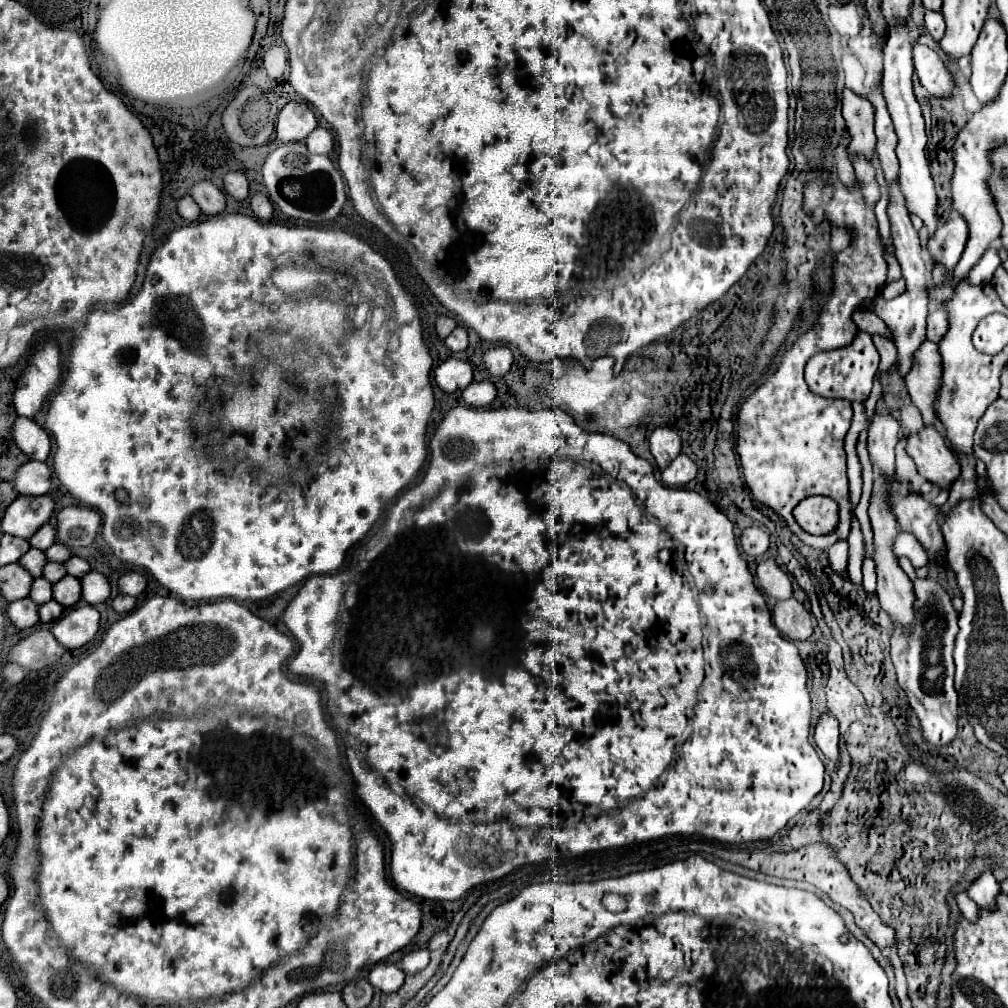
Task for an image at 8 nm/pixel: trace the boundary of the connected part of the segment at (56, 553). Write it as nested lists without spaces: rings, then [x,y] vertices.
[[[60,542],[52,544],[52,548],[48,548],[44,554],[46,554],[46,558],[48,558],[48,560],[52,560],[52,562],[62,562],[62,564],[72,556],[70,548],[68,548],[68,546],[64,546],[64,544],[60,544]]]

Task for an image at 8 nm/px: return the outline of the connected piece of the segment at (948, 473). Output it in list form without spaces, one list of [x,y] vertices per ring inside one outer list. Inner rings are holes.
[[[934,424],[924,426],[918,434],[906,436],[904,450],[914,460],[918,472],[936,486],[948,488],[960,476],[960,464]]]

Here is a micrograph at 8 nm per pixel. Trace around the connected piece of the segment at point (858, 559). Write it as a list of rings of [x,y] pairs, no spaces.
[[[852,524],[852,536],[848,536],[850,558],[848,558],[848,578],[852,584],[862,586],[862,560],[864,560],[864,542],[858,524]]]

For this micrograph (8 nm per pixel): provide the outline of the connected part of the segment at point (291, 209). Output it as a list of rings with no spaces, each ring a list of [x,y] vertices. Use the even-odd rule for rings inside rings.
[[[302,142],[278,146],[272,154],[268,154],[262,166],[262,176],[272,204],[278,206],[282,214],[294,220],[304,220],[308,224],[330,222],[340,214],[346,200],[342,174],[334,168],[332,160],[328,156],[310,154]]]

